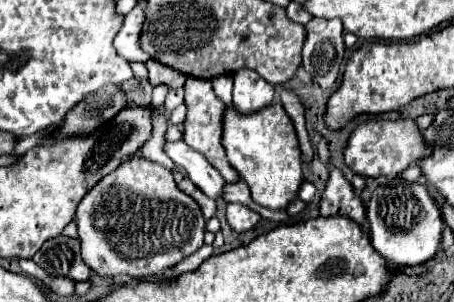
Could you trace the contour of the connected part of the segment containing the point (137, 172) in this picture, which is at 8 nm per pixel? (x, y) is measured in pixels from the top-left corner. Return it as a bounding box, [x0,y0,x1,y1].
[75,157,205,277]

